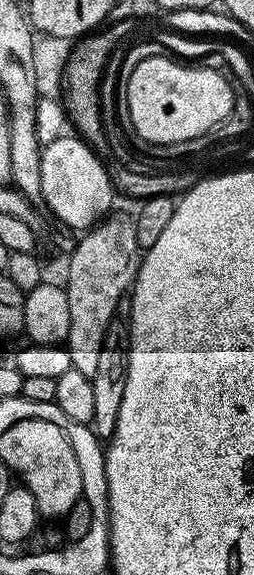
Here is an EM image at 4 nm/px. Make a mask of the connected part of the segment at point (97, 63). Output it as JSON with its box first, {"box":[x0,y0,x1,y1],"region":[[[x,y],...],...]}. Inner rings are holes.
{"box":[59,21,131,159],"region":[[[128,21],[115,22],[106,24],[80,38],[65,61],[65,74],[61,77],[59,101],[64,106],[68,124],[70,126],[73,124],[77,128],[74,129],[76,136],[80,137],[102,159],[112,158],[113,152],[101,126],[101,80],[105,74],[109,56],[124,42],[121,40],[128,35],[129,28],[131,25]]]}

